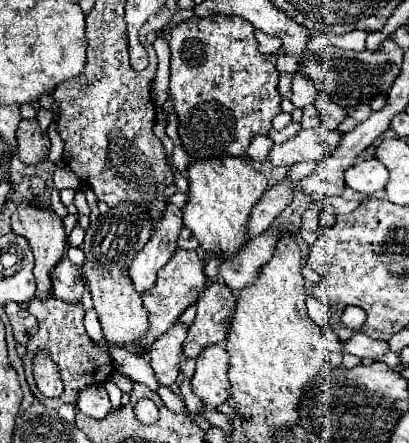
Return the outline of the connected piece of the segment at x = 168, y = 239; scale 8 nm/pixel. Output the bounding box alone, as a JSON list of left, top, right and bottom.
[128,203,182,293]

